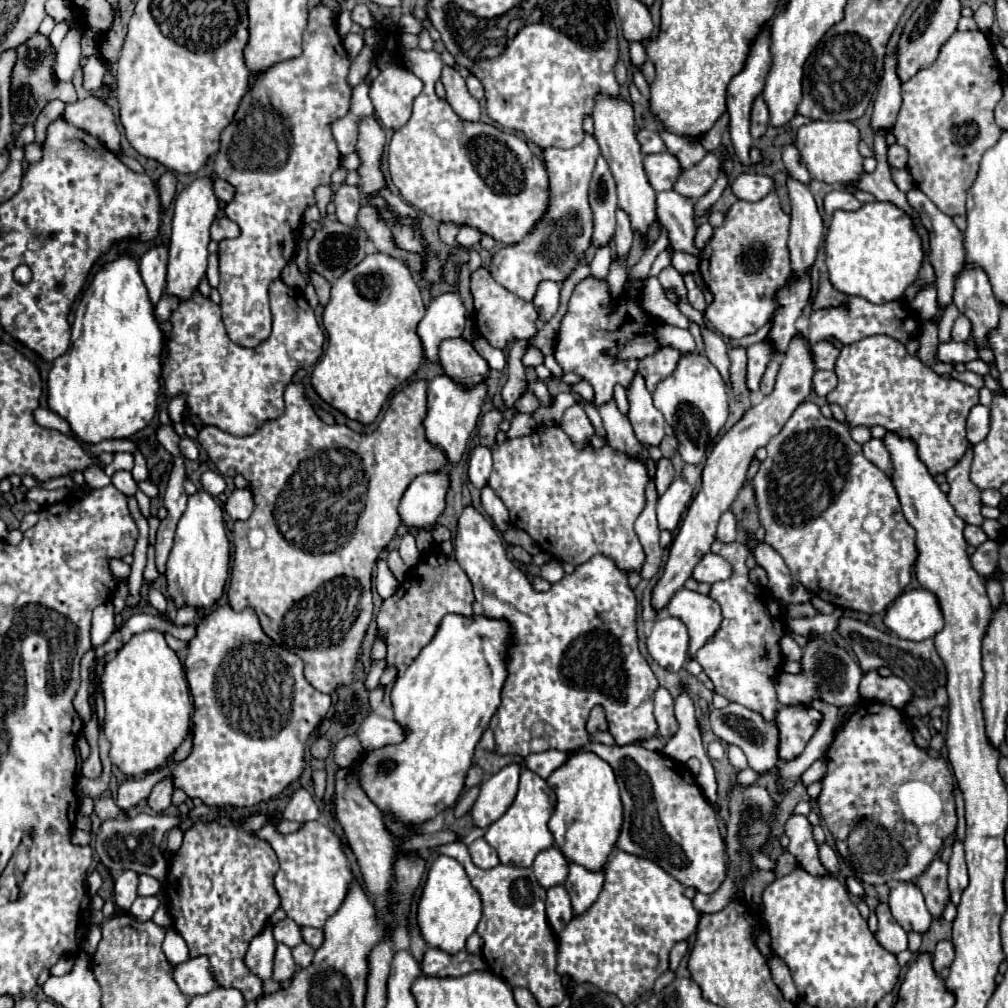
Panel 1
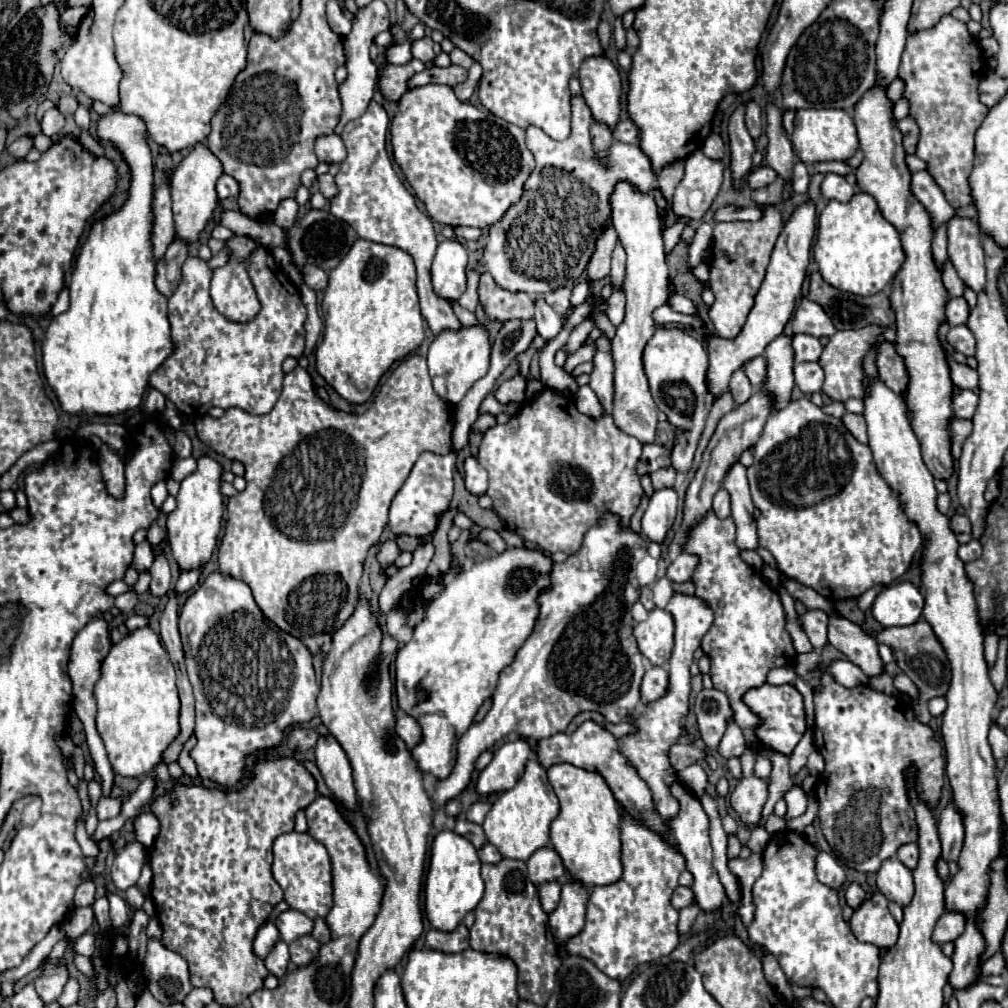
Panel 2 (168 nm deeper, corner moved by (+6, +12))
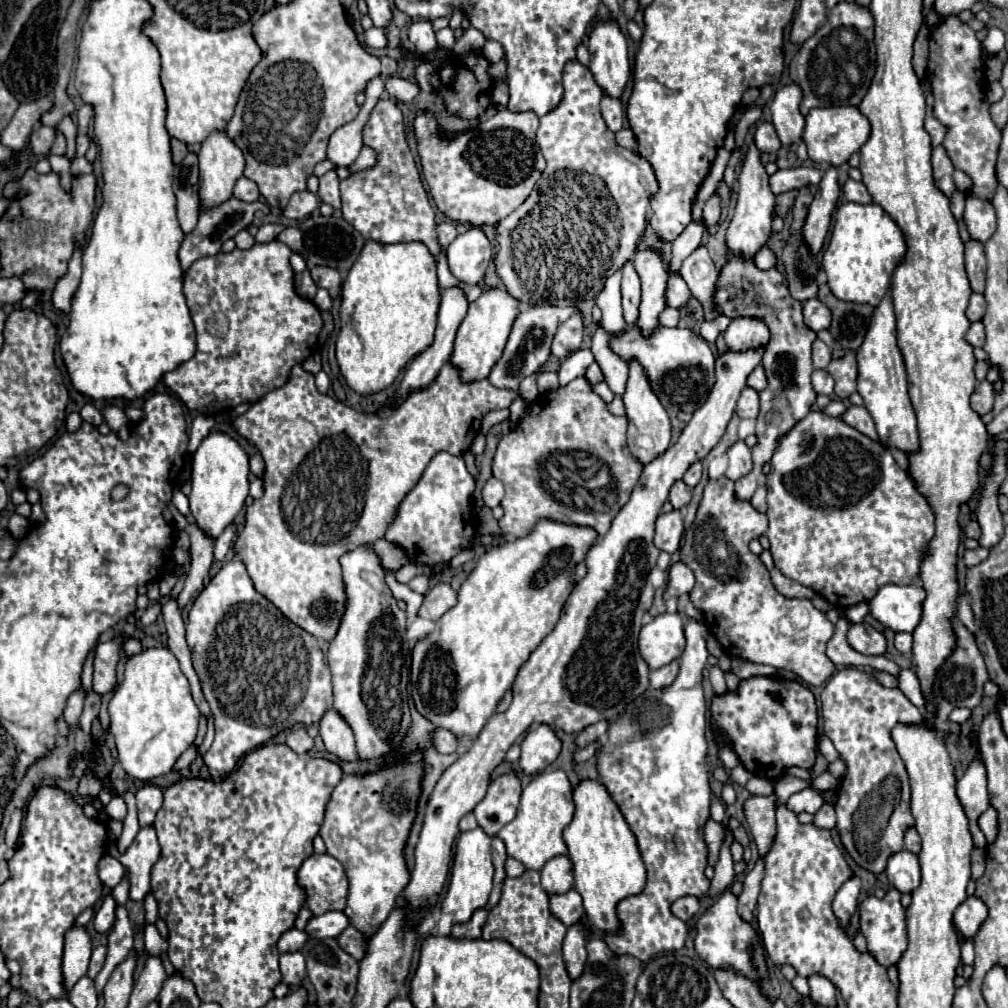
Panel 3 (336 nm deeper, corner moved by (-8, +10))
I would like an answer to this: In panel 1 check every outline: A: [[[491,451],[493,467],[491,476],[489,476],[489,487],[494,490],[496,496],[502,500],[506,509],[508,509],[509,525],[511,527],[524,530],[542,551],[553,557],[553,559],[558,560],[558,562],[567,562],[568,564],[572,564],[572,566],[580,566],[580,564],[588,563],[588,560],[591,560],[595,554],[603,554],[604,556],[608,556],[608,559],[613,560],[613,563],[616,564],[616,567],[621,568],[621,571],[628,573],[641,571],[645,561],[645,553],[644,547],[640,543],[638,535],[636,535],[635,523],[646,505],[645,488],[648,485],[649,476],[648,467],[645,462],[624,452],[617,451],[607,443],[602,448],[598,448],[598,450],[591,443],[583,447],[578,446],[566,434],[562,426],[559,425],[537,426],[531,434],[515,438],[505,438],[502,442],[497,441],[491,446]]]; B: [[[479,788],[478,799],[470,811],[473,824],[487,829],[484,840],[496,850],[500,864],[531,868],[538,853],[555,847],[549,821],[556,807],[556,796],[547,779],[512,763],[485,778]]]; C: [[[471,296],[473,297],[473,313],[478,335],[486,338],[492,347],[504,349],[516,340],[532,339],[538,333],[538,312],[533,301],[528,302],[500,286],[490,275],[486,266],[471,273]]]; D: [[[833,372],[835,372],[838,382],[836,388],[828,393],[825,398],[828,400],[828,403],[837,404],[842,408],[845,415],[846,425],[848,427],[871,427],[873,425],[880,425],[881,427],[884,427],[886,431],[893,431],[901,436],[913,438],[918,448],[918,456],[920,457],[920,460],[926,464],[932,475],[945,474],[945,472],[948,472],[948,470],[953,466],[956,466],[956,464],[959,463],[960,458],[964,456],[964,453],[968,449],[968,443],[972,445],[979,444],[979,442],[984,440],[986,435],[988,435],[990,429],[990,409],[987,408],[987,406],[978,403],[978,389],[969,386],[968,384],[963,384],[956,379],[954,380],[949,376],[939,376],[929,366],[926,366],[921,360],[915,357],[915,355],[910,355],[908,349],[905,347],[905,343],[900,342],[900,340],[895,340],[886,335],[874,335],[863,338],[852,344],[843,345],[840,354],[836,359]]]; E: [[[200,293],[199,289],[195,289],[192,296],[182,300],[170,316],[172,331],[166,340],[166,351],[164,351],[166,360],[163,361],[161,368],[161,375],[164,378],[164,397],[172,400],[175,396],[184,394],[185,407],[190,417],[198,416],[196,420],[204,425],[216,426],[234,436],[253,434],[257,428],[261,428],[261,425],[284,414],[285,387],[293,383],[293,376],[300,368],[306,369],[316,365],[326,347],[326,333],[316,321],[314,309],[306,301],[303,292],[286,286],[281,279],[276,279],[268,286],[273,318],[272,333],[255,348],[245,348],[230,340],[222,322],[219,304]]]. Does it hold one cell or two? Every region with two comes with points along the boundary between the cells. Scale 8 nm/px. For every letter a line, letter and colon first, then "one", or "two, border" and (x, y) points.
A: one
B: two, border (521, 769), (518, 787), (513, 800), (505, 812), (486, 828)
C: one
D: two, border (978, 404), (965, 417), (965, 436), (968, 442)
E: one

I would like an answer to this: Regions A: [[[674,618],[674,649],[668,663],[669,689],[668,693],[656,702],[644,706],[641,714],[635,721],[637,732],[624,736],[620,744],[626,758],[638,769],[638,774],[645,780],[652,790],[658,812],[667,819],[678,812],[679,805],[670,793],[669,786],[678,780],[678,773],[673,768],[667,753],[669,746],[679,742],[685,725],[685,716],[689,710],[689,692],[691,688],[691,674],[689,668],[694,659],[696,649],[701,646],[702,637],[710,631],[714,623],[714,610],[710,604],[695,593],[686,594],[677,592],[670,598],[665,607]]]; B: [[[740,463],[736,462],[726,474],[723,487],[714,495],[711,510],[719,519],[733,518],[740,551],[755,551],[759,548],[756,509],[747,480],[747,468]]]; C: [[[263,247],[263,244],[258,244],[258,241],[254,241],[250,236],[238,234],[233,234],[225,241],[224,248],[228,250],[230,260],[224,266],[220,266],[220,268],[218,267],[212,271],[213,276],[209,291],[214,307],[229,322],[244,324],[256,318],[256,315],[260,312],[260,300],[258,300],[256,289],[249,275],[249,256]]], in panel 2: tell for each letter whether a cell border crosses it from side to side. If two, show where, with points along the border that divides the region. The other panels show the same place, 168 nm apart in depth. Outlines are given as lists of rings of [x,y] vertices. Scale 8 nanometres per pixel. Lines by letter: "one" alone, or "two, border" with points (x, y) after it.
A: one
B: two, border (723, 486), (729, 495), (731, 516)
C: one

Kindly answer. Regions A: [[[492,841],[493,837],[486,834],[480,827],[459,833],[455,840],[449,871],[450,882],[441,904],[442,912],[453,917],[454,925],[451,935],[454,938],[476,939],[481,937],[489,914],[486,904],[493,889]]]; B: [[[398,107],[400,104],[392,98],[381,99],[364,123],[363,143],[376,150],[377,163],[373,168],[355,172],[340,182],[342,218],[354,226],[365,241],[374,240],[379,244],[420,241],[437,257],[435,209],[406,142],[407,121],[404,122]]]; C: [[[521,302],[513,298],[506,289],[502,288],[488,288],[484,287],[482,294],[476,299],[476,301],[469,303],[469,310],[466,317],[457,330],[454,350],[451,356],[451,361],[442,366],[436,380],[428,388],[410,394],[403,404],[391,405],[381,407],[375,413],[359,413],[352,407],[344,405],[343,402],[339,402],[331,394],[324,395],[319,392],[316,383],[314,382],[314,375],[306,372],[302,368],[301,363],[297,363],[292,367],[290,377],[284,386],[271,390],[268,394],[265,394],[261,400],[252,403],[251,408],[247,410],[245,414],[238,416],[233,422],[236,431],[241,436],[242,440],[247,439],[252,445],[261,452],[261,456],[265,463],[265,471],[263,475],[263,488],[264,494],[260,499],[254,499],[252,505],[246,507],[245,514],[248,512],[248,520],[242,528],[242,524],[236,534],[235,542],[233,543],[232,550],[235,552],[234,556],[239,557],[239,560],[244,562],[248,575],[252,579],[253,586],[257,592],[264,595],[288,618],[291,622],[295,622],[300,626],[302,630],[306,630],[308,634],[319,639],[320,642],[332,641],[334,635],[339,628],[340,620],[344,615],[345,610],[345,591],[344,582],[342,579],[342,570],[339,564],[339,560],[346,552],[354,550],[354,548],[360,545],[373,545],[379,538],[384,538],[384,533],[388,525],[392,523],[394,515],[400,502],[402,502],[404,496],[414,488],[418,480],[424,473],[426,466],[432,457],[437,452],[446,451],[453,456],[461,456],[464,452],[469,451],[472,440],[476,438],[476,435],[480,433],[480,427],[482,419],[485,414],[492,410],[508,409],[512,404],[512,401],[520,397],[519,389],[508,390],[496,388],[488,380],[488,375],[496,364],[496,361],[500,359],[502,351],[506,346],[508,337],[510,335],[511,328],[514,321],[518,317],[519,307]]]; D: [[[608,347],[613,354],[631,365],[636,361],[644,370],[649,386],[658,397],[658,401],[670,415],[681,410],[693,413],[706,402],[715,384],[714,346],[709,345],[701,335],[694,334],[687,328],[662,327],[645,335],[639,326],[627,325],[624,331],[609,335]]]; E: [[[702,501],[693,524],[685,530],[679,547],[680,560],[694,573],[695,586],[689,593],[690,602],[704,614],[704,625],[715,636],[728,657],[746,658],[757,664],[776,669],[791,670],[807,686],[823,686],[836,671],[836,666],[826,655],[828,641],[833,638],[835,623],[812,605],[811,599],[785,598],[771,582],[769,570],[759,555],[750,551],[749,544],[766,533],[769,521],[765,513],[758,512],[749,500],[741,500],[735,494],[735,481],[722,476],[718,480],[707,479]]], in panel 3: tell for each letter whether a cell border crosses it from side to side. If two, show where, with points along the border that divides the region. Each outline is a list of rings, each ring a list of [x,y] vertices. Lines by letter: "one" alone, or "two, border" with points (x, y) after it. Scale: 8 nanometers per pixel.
A: two, border (485, 907), (479, 907), (466, 921), (454, 923)
B: one
C: two, border (450, 362), (457, 367), (460, 376), (466, 381), (487, 377)
D: one
E: one

